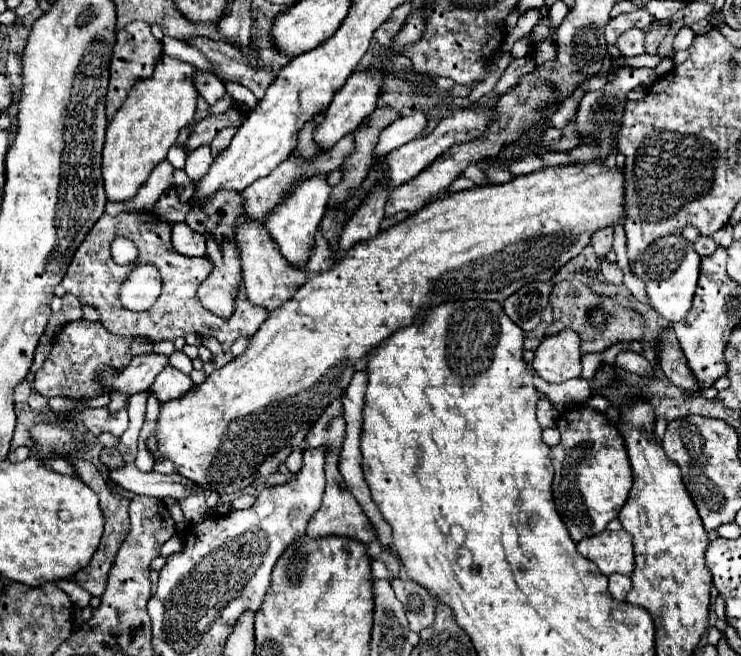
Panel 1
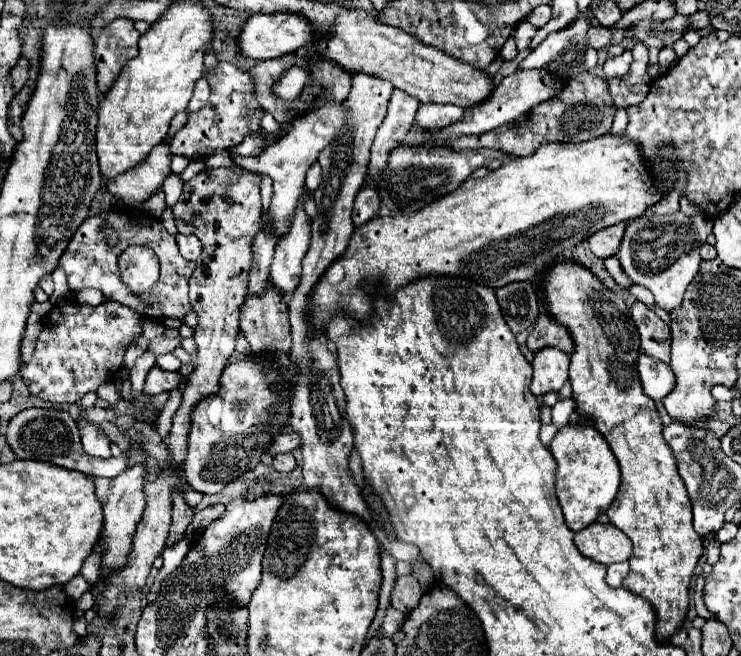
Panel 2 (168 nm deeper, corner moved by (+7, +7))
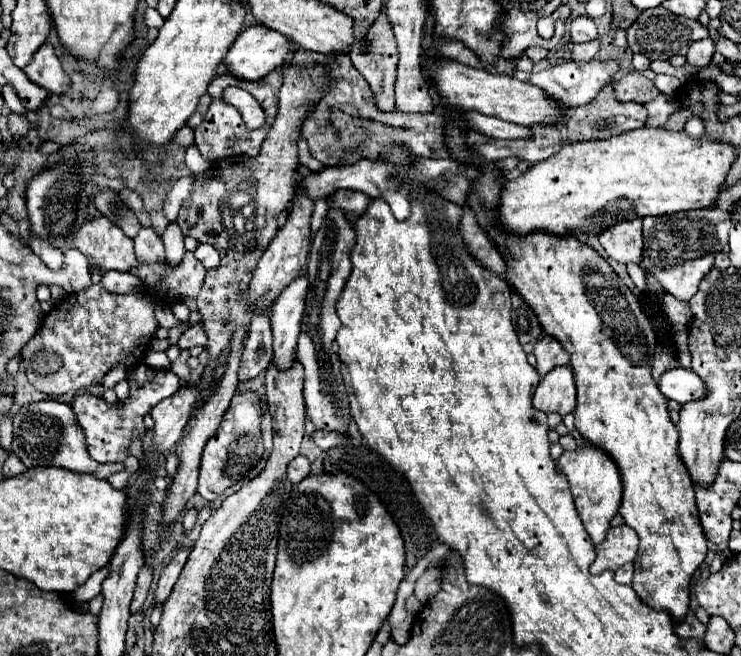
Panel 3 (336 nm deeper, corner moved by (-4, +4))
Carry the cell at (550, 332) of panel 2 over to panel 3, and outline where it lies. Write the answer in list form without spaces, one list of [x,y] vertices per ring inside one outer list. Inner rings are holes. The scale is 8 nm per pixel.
[[[541,336],[535,342],[535,352],[537,356],[537,372],[543,378],[547,372],[551,372],[555,366],[563,366],[569,362],[569,354],[563,350],[563,346],[559,342],[555,342],[555,338],[551,336]]]

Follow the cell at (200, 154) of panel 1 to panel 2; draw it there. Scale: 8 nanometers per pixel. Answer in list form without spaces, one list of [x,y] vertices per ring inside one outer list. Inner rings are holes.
[[[172,173],[172,175],[166,177],[162,189],[164,189],[164,193],[166,193],[166,203],[168,203],[168,207],[172,207],[172,205],[178,201],[178,197],[182,195],[184,181],[182,181],[182,177],[180,177],[178,173]]]

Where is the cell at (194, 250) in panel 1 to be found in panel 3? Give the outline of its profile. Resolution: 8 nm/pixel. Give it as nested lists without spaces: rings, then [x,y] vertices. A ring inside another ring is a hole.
[[[199,244],[195,250],[195,258],[205,266],[205,270],[211,270],[211,268],[219,266],[219,262],[221,262],[219,252],[211,244]]]

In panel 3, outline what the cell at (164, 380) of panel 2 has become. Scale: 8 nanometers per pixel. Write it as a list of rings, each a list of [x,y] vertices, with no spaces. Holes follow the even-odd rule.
[[[145,364],[135,366],[135,370],[129,370],[129,396],[119,404],[107,404],[105,398],[95,396],[91,392],[81,392],[75,396],[71,408],[77,416],[79,426],[85,432],[85,444],[87,452],[95,462],[107,464],[107,462],[125,462],[129,456],[129,446],[135,438],[143,438],[143,418],[151,412],[151,406],[157,402],[169,398],[175,394],[175,390],[181,388],[179,376],[171,370],[155,370]]]

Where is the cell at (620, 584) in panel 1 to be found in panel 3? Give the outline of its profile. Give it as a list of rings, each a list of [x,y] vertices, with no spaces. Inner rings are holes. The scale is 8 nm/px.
[[[625,564],[619,570],[615,570],[615,582],[631,584],[631,578],[633,578],[633,564]]]

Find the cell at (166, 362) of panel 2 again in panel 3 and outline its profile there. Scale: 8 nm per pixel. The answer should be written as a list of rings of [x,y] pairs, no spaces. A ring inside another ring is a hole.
[[[149,350],[143,358],[143,362],[151,368],[157,368],[157,370],[167,370],[171,366],[169,358],[165,356],[165,352],[157,352],[157,350]]]

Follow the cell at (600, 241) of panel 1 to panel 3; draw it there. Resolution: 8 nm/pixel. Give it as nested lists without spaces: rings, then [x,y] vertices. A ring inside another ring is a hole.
[[[639,218],[609,226],[603,234],[599,234],[599,240],[609,258],[615,262],[639,264],[643,258],[643,232]]]

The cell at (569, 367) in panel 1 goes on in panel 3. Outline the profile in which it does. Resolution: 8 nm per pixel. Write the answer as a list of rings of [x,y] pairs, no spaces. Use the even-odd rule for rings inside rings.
[[[569,366],[553,368],[533,392],[533,408],[545,414],[557,412],[561,416],[575,410],[575,384]]]

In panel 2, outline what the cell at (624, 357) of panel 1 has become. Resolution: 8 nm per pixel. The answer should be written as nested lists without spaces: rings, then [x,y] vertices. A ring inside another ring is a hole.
[[[640,355],[636,361],[638,373],[640,373],[640,381],[642,381],[642,389],[648,397],[652,397],[654,401],[664,399],[672,387],[674,387],[674,373],[670,369],[670,365],[648,357],[648,355]]]

